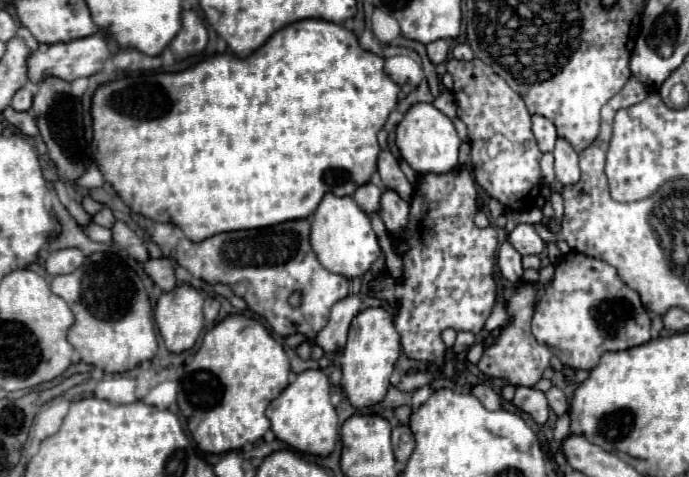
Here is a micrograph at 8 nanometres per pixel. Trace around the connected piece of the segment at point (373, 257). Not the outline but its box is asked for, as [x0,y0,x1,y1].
[311,193,383,279]

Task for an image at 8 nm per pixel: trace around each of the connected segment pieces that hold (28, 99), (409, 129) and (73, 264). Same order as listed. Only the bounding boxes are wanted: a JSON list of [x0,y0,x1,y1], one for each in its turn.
[[11,89,33,111],[397,103,461,173],[47,247,85,275]]

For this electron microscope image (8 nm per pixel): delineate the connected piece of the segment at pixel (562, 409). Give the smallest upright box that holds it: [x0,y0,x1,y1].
[545,387,569,417]

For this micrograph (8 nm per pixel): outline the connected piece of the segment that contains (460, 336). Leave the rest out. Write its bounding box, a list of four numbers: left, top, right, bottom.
[453,331,475,353]

